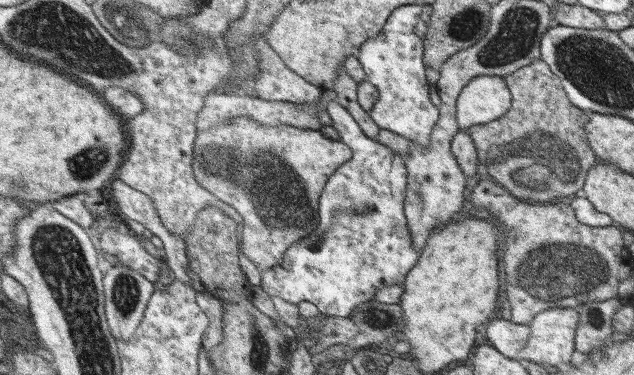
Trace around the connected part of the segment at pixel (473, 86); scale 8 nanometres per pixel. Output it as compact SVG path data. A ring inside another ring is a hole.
M482 75L461 88L455 104L459 130L500 119L511 105L511 94L503 77Z

